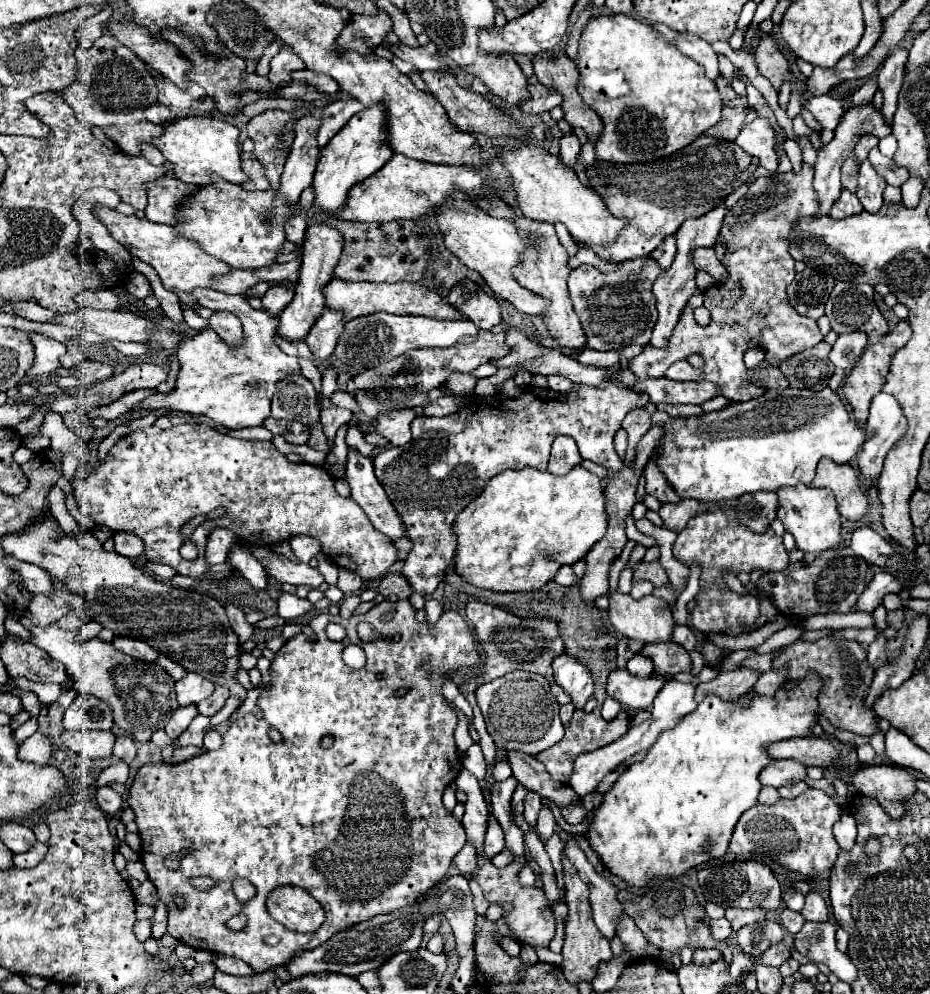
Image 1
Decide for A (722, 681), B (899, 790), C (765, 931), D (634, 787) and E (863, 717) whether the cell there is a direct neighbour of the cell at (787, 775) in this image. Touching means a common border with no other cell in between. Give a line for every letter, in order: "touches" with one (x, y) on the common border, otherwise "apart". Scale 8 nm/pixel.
A: apart
B: apart
C: apart
D: touches (762, 769)
E: apart

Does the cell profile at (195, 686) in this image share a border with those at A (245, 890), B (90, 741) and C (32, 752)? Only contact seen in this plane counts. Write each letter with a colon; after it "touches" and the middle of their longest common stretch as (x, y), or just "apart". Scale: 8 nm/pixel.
A: apart
B: apart
C: apart

